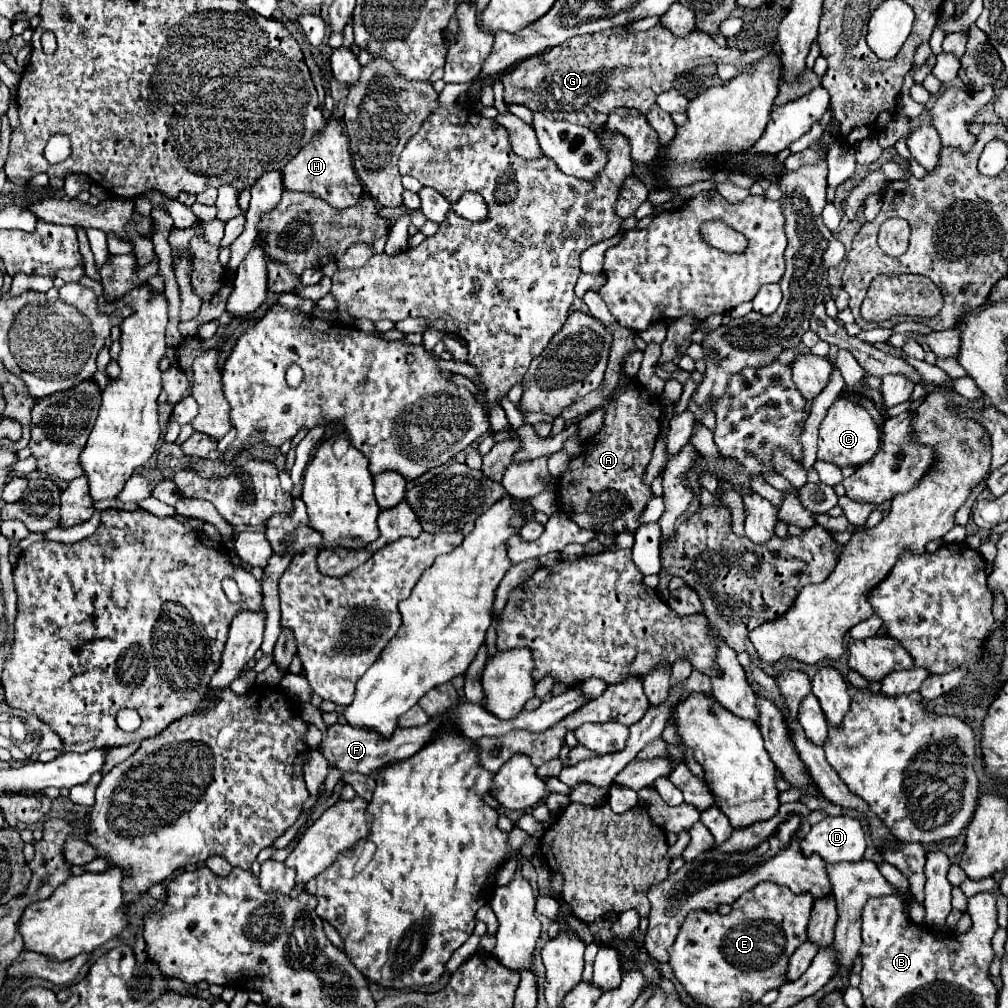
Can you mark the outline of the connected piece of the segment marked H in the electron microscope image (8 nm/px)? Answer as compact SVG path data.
M330 115L326 121L326 127L318 131L316 137L312 137L312 141L304 149L300 149L298 155L282 169L282 179L288 191L316 193L318 197L324 197L324 201L328 201L330 205L336 205L338 209L354 205L362 193L362 185L354 171L350 141L344 135L342 119Z

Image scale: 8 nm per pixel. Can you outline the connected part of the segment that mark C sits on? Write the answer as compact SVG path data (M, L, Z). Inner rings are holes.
M838 397L830 405L824 421L820 423L818 459L830 461L838 467L848 467L848 465L860 467L874 457L878 447L880 447L880 431L876 427L876 423L872 421L870 413L860 403L856 403L848 397Z

